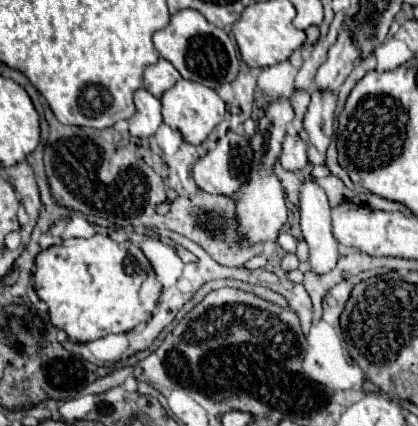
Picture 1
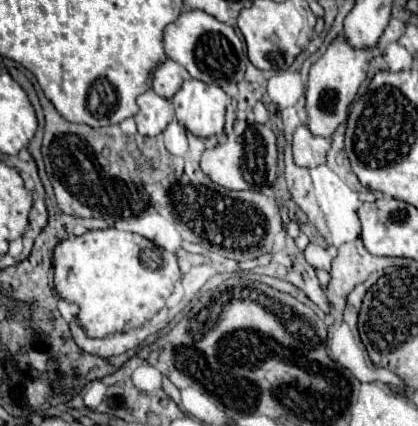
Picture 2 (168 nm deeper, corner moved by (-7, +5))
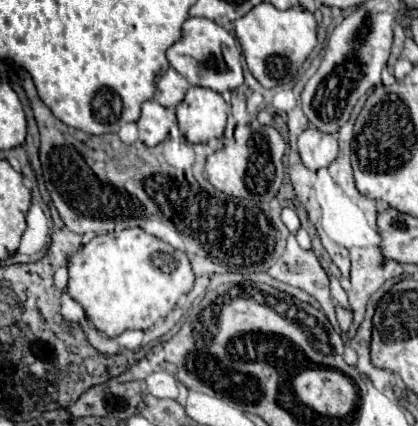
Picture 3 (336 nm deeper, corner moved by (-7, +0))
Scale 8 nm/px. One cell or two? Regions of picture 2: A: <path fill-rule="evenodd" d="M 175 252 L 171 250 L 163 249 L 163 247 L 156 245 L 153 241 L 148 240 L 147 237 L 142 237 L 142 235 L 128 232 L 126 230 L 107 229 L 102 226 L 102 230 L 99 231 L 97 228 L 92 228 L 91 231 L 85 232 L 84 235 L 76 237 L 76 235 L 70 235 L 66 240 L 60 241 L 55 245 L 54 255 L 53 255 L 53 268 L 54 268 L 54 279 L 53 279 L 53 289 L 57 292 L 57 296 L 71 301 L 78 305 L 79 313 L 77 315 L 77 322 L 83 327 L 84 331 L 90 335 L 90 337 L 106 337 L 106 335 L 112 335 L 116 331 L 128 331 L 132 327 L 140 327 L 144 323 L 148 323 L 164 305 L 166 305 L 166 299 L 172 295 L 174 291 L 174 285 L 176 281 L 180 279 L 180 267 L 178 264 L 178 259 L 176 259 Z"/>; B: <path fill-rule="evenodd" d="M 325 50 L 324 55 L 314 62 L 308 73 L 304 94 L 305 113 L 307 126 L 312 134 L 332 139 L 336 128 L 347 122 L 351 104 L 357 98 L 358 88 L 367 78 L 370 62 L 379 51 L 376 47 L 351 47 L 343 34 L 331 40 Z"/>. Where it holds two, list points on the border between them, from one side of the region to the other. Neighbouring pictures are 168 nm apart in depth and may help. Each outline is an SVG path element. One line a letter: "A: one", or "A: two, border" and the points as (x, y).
A: one
B: one

